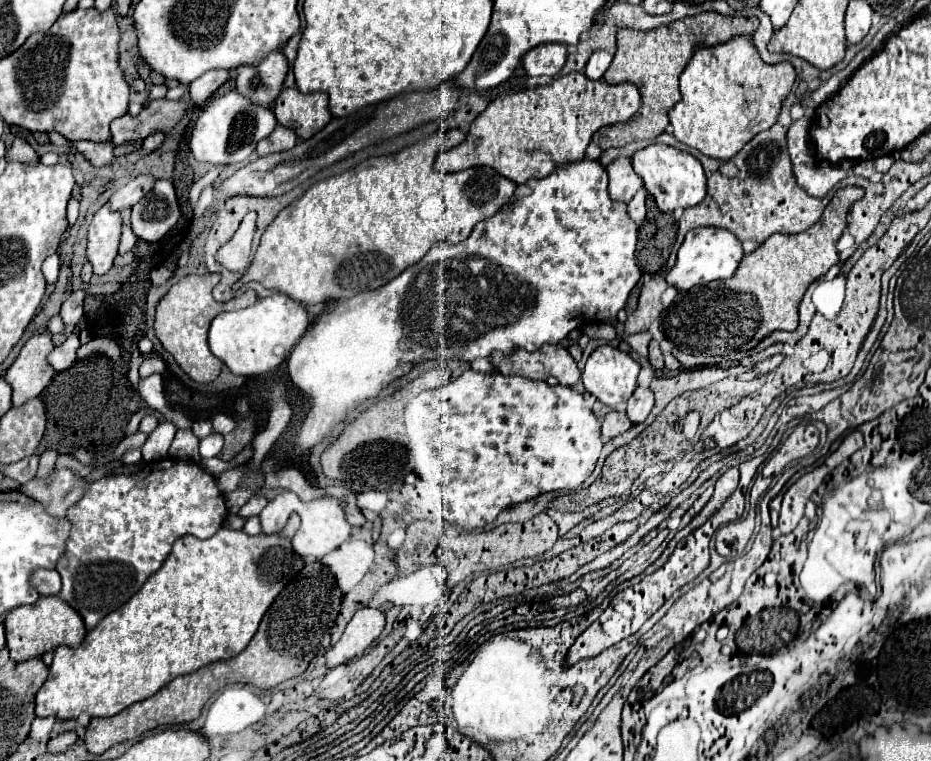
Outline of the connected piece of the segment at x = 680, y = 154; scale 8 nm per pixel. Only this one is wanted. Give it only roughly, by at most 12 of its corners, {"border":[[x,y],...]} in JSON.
{"border":[[652,143],[632,155],[660,211],[706,195],[700,161]]}

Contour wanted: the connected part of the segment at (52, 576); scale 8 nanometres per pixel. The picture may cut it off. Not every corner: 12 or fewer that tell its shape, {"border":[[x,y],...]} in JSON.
{"border":[[36,571],[34,583],[40,595],[58,595],[58,571]]}

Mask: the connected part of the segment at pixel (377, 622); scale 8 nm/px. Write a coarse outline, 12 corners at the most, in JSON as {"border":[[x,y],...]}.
{"border":[[360,609],[342,639],[326,651],[326,667],[362,655],[382,633],[384,613]]}

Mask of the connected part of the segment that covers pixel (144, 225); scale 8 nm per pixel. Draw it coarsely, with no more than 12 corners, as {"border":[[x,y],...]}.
{"border":[[172,181],[132,207],[132,231],[160,241],[180,219]]}

